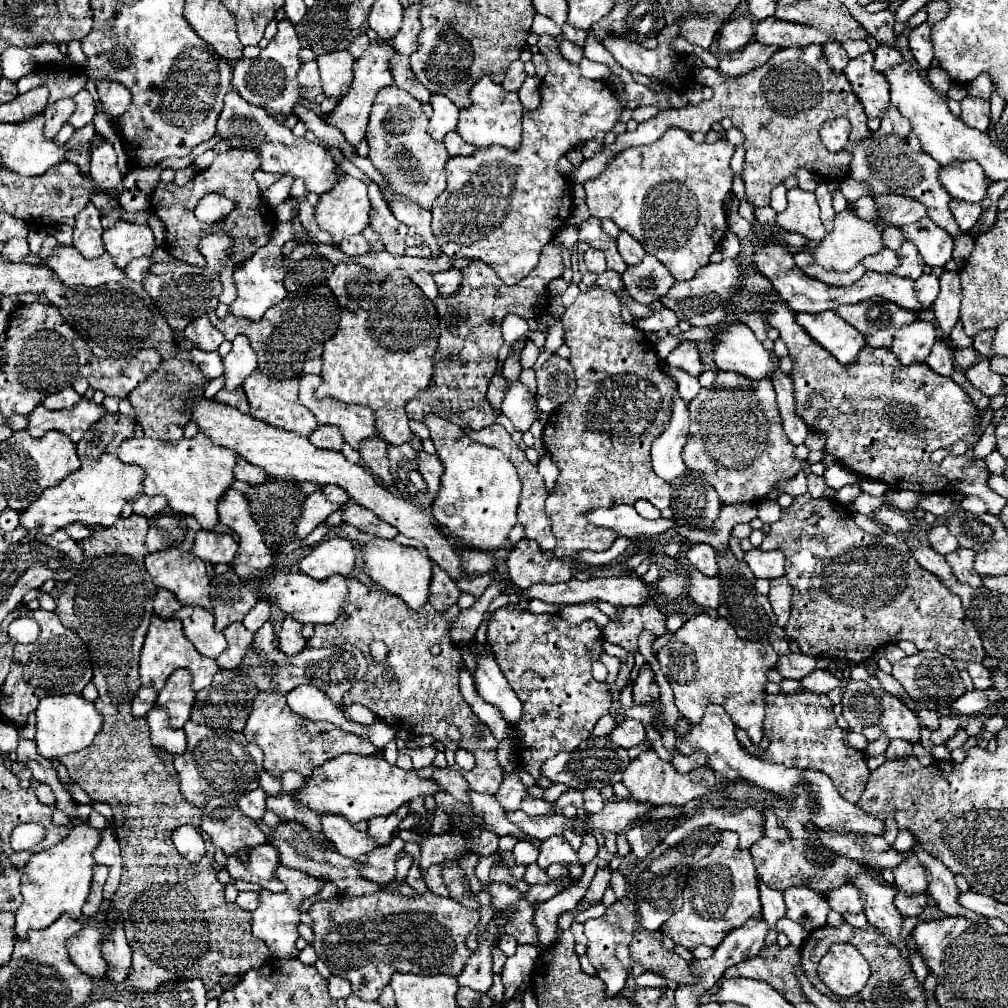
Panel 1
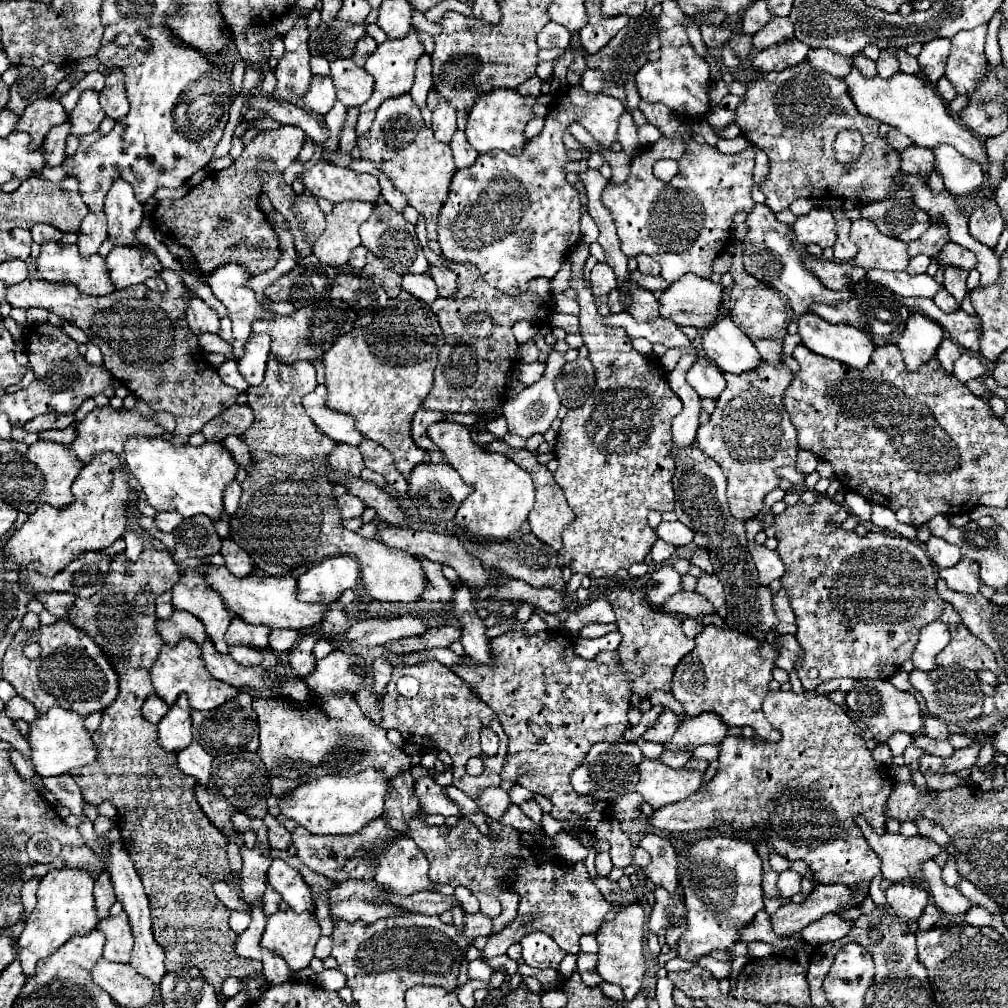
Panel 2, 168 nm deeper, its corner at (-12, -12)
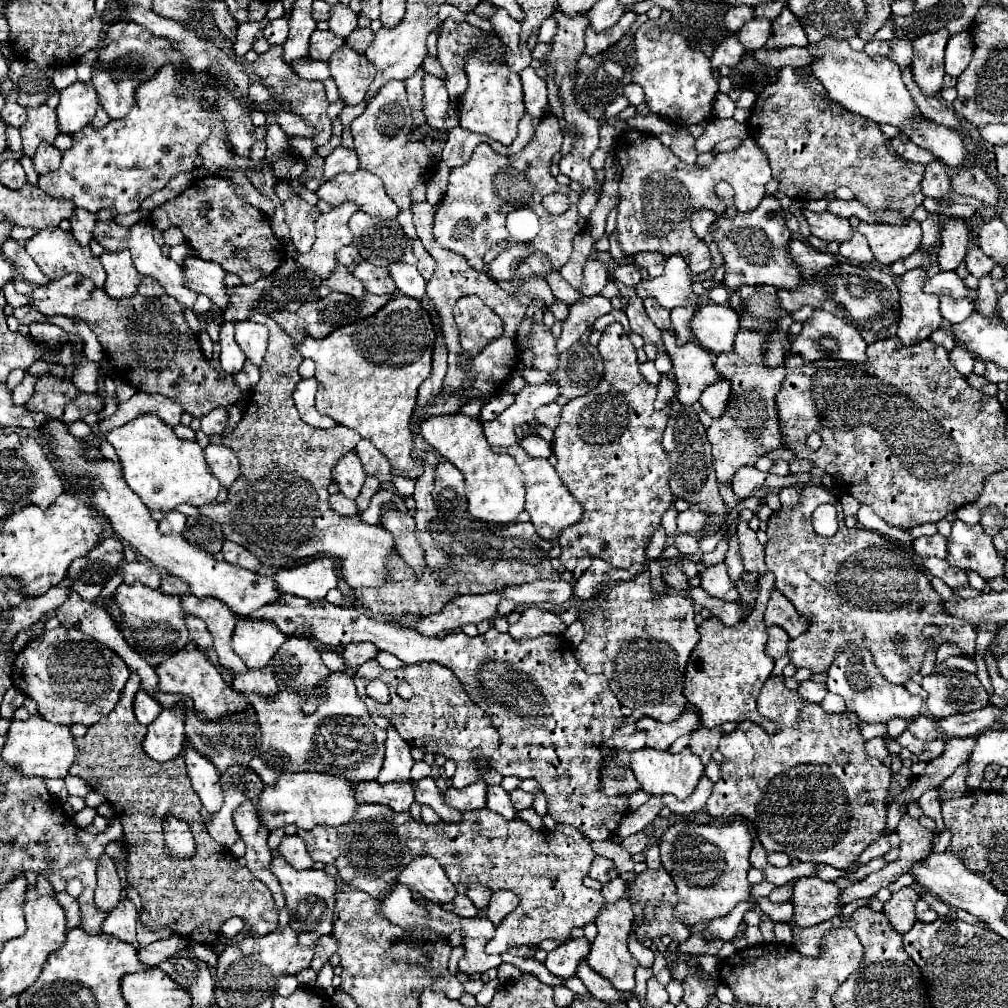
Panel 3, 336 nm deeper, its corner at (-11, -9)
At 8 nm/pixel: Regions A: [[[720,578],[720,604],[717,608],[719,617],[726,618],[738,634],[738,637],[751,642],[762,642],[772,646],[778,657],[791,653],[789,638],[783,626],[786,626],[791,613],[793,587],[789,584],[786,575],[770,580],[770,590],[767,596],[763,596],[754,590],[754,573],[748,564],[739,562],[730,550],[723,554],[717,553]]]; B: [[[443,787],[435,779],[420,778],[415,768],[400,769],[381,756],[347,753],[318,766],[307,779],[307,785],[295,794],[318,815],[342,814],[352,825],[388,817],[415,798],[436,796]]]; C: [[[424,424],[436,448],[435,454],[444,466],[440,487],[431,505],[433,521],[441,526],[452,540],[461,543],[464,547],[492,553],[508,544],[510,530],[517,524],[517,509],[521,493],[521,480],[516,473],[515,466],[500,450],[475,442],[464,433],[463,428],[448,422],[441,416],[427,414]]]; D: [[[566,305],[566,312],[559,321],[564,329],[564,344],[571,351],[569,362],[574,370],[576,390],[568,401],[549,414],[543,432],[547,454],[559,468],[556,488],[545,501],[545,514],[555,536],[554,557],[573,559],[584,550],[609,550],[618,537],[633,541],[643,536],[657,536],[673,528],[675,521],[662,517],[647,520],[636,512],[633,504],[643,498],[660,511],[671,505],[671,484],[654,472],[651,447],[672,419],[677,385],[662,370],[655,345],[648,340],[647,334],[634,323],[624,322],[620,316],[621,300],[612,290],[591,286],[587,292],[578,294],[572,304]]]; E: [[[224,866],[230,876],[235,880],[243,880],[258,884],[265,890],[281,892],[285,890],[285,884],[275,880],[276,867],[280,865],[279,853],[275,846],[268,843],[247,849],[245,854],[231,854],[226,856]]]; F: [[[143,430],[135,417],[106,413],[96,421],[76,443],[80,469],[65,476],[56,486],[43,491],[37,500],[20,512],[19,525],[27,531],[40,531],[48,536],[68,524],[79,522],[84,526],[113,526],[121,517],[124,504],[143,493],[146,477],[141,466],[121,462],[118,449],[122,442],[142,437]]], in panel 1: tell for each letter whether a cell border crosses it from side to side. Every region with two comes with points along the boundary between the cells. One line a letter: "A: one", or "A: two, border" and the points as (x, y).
A: two, border (767, 596), (776, 621), (782, 627)
B: one
C: one
D: two, border (632, 505), (621, 503), (594, 507), (584, 513), (587, 521), (611, 529), (618, 536)
E: one
F: one

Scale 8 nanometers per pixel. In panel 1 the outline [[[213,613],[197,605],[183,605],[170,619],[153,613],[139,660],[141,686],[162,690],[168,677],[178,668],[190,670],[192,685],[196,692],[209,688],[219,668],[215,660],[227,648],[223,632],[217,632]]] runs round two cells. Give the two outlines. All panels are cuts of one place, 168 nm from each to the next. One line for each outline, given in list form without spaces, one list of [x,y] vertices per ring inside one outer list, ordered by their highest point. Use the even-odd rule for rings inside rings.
[[[183,605],[173,617],[182,622],[186,638],[193,646],[208,658],[217,660],[227,648],[227,640],[223,632],[217,632],[213,613],[197,605]]]
[[[153,613],[146,637],[141,649],[139,660],[139,676],[141,686],[162,690],[168,677],[178,668],[190,670],[192,673],[192,685],[196,692],[209,688],[219,668],[213,658],[200,654],[192,642],[184,634],[182,622],[176,617],[170,619],[160,618]]]

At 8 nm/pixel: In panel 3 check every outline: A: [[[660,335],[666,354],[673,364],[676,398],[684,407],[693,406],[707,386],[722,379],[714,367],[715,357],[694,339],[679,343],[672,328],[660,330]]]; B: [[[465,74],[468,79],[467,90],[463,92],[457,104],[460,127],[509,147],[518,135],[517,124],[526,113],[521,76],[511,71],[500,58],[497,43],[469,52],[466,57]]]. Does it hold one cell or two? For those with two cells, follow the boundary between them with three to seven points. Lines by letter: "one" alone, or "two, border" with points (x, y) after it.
A: one
B: one

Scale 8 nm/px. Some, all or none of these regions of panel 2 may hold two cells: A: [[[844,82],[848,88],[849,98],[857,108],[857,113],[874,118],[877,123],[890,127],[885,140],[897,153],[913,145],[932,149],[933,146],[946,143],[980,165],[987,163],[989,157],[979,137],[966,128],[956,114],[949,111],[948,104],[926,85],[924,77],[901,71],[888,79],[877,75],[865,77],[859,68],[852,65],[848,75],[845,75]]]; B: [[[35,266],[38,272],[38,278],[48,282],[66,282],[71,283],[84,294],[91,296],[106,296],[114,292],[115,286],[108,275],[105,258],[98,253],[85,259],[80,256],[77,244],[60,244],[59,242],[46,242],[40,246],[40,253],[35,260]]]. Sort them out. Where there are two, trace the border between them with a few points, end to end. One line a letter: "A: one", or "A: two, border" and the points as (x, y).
A: two, border (890, 129), (894, 128), (904, 133), (915, 144)
B: one

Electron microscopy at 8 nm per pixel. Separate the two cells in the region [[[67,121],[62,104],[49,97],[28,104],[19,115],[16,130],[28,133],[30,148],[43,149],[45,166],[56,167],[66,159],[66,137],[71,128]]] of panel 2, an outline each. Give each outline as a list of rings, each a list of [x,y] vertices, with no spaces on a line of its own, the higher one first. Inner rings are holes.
[[[54,97],[40,99],[26,106],[19,115],[16,130],[28,133],[30,148],[41,149],[50,129],[68,121],[68,114]]]
[[[64,122],[51,128],[48,135],[44,137],[41,149],[43,149],[45,166],[56,167],[66,159],[66,137],[70,135],[70,128],[70,122]]]

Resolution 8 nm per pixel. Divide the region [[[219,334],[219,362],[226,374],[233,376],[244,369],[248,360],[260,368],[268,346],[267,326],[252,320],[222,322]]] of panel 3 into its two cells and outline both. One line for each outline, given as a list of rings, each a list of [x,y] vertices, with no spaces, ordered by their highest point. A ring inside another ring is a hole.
[[[250,319],[237,322],[234,338],[247,360],[260,368],[268,346],[267,326]]]
[[[226,320],[222,322],[218,340],[221,348],[219,355],[220,366],[226,374],[231,376],[237,372],[241,372],[247,360],[247,356],[243,354],[239,345],[235,342],[234,334],[236,325],[236,321]]]

